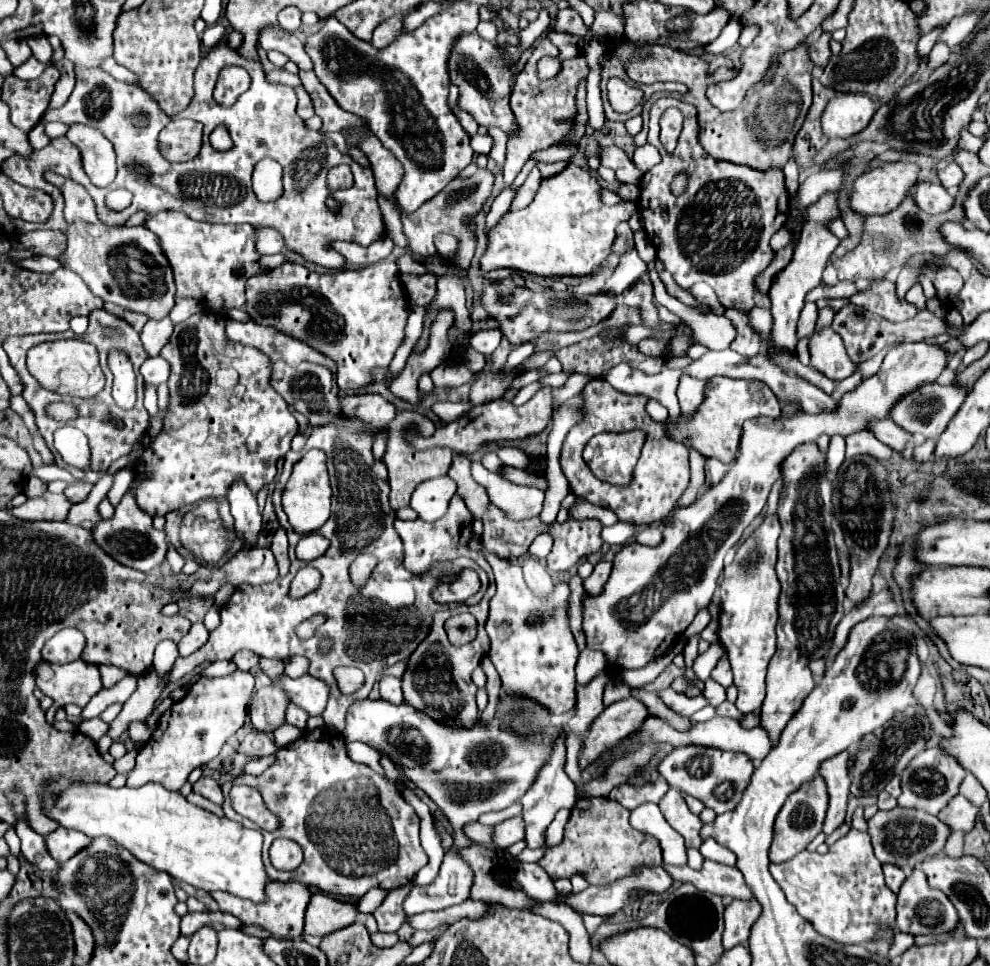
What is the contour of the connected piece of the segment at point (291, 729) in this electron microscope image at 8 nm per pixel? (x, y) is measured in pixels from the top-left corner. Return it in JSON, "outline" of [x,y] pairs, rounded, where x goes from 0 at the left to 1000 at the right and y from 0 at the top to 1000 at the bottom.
{"outline":[[[287,748],[286,752],[282,752],[280,756],[277,756],[276,760],[279,770],[286,773],[298,768],[298,764],[302,764],[306,760],[306,756],[302,756],[300,752]]]}

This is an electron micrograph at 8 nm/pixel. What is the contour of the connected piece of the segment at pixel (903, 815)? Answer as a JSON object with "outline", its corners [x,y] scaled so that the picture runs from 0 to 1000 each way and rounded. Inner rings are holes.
{"outline":[[[904,834],[902,839],[888,839],[882,847],[876,849],[878,853],[878,865],[882,874],[882,882],[890,894],[902,894],[906,899],[912,899],[916,905],[922,903],[932,890],[938,890],[938,886],[946,886],[953,882],[957,867],[961,865],[961,859],[957,853],[946,849],[946,845],[940,845],[930,839],[910,836]]]}

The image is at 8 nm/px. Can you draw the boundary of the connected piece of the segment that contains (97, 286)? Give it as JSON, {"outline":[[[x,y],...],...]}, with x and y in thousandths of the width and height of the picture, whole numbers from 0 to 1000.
{"outline":[[[45,176],[43,184],[52,190],[56,190],[66,203],[66,228],[68,228],[70,236],[66,242],[68,259],[64,261],[64,265],[66,265],[68,275],[74,282],[78,282],[86,290],[90,300],[96,306],[100,306],[104,313],[114,313],[126,321],[146,325],[151,331],[165,331],[177,315],[177,294],[175,294],[175,282],[169,273],[169,267],[165,265],[165,261],[159,253],[159,244],[155,240],[151,240],[146,234],[136,234],[136,236],[126,236],[126,234],[108,236],[108,234],[104,234],[98,226],[94,205],[82,190],[78,190],[76,186],[70,186],[54,176]]]}

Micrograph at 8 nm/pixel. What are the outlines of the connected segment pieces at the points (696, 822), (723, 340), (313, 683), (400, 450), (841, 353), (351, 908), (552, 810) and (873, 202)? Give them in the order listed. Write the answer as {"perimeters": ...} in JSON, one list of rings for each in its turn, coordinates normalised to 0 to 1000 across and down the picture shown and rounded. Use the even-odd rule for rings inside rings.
{"perimeters":[[[[678,816],[670,824],[670,828],[666,830],[666,836],[668,836],[672,849],[676,851],[676,855],[692,867],[694,878],[706,878],[708,876],[708,872],[710,872],[708,870],[710,851],[704,843],[700,843],[696,839],[690,822],[684,820],[684,816]]],[[[658,280],[658,290],[662,294],[662,311],[666,315],[670,315],[676,323],[686,327],[690,333],[694,333],[694,337],[700,342],[702,354],[710,356],[716,362],[734,362],[738,358],[738,354],[742,352],[742,340],[738,337],[738,333],[732,327],[724,327],[718,323],[708,325],[708,323],[688,315],[684,308],[676,306],[672,302],[672,298],[668,298],[670,294],[662,280]]],[[[284,698],[280,704],[276,704],[276,710],[284,712],[296,729],[310,735],[314,741],[324,741],[330,729],[332,710],[312,698],[304,702],[292,702],[290,698]]],[[[403,427],[391,441],[393,445],[393,458],[391,458],[391,468],[387,472],[387,478],[393,487],[393,501],[395,501],[395,511],[393,511],[393,518],[395,518],[395,526],[397,528],[403,528],[403,526],[409,526],[413,524],[415,520],[415,511],[419,509],[419,505],[433,497],[433,495],[441,495],[441,493],[449,493],[454,482],[456,482],[456,474],[458,474],[458,468],[454,464],[435,464],[435,466],[429,466],[429,468],[423,468],[419,466],[411,455],[409,455],[409,443],[421,435],[425,435],[427,431],[421,429],[421,427]]],[[[839,340],[817,350],[817,364],[819,379],[843,395],[864,387],[864,377],[856,371],[849,350]]],[[[316,925],[310,938],[308,967],[328,969],[342,961],[348,961],[361,952],[361,936],[344,934],[328,925]]],[[[571,760],[565,762],[565,766],[559,772],[559,778],[557,778],[555,789],[546,795],[540,812],[526,826],[526,832],[528,832],[528,849],[530,849],[530,863],[532,863],[530,865],[530,872],[532,872],[534,878],[546,878],[551,874],[553,855],[559,851],[563,839],[567,839],[567,836],[579,836],[581,826],[583,826],[581,812],[571,803],[571,797],[569,797],[569,791],[571,791],[571,770],[569,770],[569,766],[571,766]]],[[[896,168],[892,172],[886,172],[886,174],[870,180],[862,188],[862,195],[860,195],[860,203],[858,203],[860,217],[872,226],[892,224],[892,222],[900,219],[902,215],[906,215],[906,211],[910,211],[910,207],[924,193],[926,178],[928,178],[928,172],[922,168]]]]}

